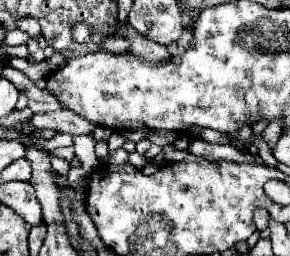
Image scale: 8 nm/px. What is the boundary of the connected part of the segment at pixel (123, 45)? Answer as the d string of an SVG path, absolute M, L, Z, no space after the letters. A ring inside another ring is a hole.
M111 36L111 38L107 38L107 42L103 42L101 50L111 52L111 54L123 54L129 50L129 40L125 40L121 36Z

